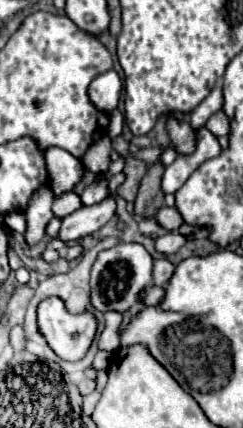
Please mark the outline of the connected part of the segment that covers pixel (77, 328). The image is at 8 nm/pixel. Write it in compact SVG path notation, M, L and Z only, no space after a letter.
M56 296L38 304L38 330L62 360L74 362L84 358L94 340L96 326L98 322L92 312L70 314Z

